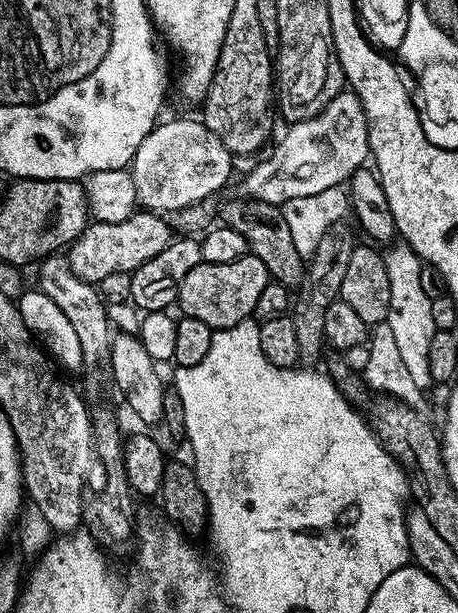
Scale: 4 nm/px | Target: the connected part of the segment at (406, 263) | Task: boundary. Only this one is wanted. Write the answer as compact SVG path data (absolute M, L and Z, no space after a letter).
M393 243L384 250L383 256L387 267L387 279L391 283L391 307L389 308L388 325L391 335L400 352L400 359L411 374L418 391L425 391L433 385L431 379L431 339L437 334L434 319L431 315L431 303L422 288L420 275L423 262L414 249L404 243Z

